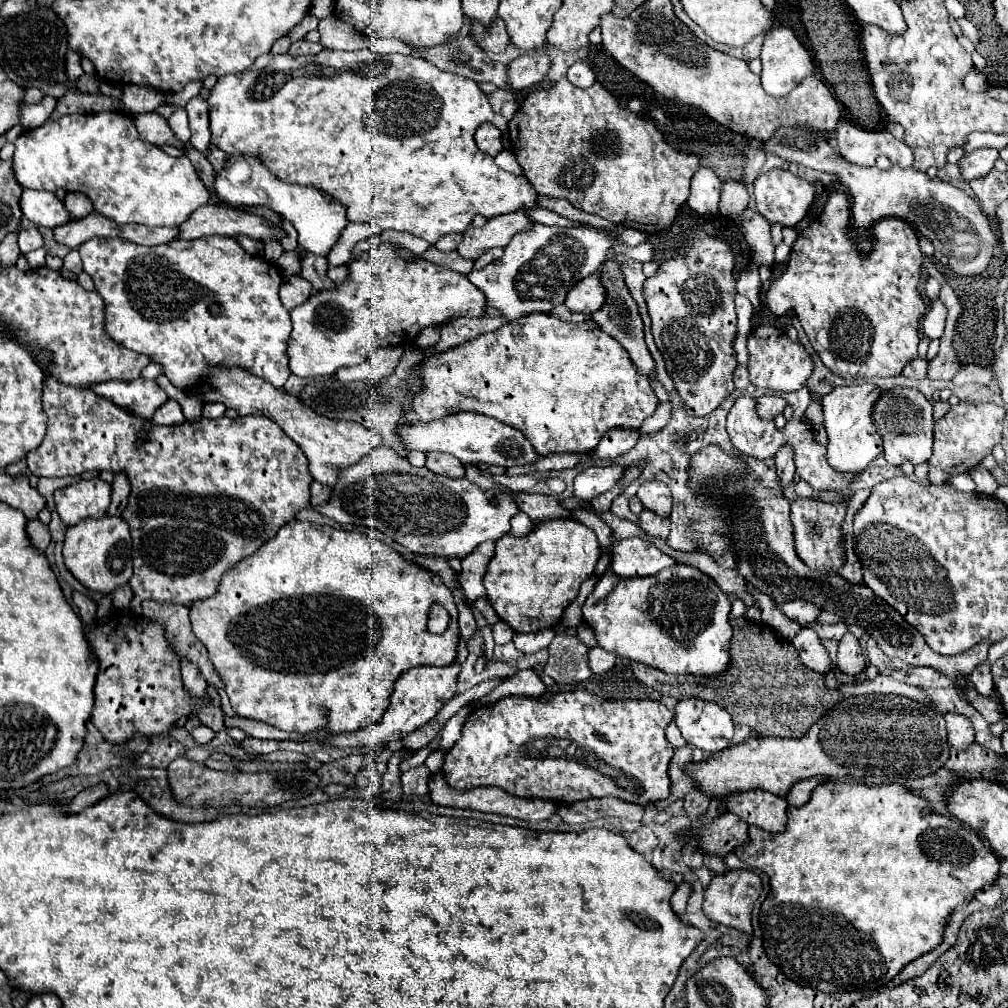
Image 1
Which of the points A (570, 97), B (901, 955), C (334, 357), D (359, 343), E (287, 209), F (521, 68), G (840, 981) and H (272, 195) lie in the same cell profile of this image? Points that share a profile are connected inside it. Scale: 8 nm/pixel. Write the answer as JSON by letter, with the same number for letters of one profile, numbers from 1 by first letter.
{"A":1,"B":2,"C":3,"D":3,"E":4,"F":5,"G":2,"H":4}

